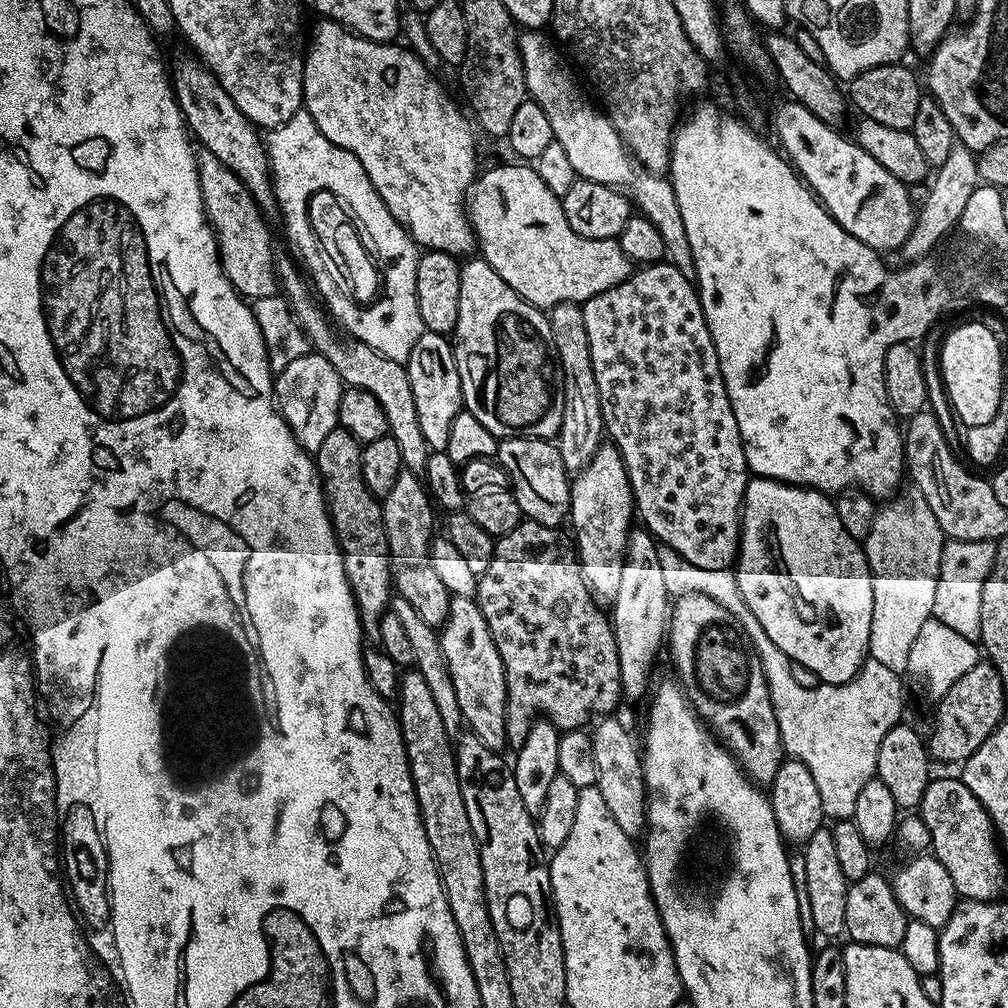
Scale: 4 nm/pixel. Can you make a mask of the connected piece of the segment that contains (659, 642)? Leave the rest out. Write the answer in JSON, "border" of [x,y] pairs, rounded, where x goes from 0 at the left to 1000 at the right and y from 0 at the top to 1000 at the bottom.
{"border":[[[628,523],[623,530],[623,541],[619,547],[617,570],[613,580],[613,593],[605,600],[607,628],[613,641],[615,677],[620,691],[635,694],[644,686],[643,674],[647,671],[647,658],[651,646],[656,646],[661,635],[661,624],[665,618],[665,592],[657,562],[653,559],[653,537],[642,524]]]}

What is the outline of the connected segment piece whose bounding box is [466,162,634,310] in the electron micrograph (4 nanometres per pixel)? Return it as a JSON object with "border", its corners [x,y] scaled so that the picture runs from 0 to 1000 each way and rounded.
{"border":[[[520,161],[496,163],[485,171],[477,170],[462,191],[462,209],[468,221],[468,231],[472,233],[475,253],[480,259],[522,300],[531,306],[547,308],[555,302],[573,302],[578,304],[585,296],[628,277],[627,257],[617,248],[614,237],[590,238],[577,236],[565,228],[562,220],[557,195],[552,194],[542,185],[531,166]]]}

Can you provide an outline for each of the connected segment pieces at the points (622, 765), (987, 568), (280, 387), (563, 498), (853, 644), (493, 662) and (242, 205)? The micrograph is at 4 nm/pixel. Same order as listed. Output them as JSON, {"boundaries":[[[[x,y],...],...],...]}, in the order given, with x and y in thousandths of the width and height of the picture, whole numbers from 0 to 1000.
{"boundaries":[[[[599,712],[591,723],[586,723],[587,747],[591,761],[589,781],[597,788],[605,808],[621,828],[631,831],[638,826],[643,813],[643,795],[639,780],[639,755],[633,734],[623,727],[623,722],[612,712]]],[[[940,536],[932,559],[931,581],[927,585],[926,612],[949,629],[964,636],[971,636],[974,629],[974,585],[988,556],[988,540],[982,536]]],[[[313,347],[301,351],[283,366],[273,370],[274,403],[303,448],[312,450],[315,442],[319,442],[320,437],[327,432],[327,427],[331,427],[336,422],[335,403],[339,399],[342,384],[331,363]]],[[[505,433],[493,439],[490,456],[500,463],[506,486],[523,515],[551,525],[557,523],[559,516],[561,519],[564,515],[567,502],[565,469],[548,437],[535,437],[529,433]]],[[[759,472],[743,475],[738,487],[738,503],[734,506],[734,546],[730,550],[728,566],[732,575],[732,585],[736,585],[736,593],[740,593],[740,601],[744,601],[748,613],[756,617],[756,625],[764,632],[764,637],[776,645],[787,659],[795,659],[808,665],[814,677],[819,679],[837,679],[846,675],[856,661],[861,648],[863,637],[864,610],[867,609],[867,581],[865,568],[857,555],[857,546],[854,537],[843,534],[831,515],[831,506],[828,499],[818,489],[809,484],[795,484],[793,480],[777,480],[775,476],[761,476]]],[[[449,591],[444,616],[436,624],[435,630],[440,656],[450,677],[450,688],[454,688],[454,700],[463,725],[478,732],[478,736],[482,736],[486,744],[499,747],[504,736],[502,669],[498,653],[494,649],[494,641],[490,641],[486,621],[482,621],[482,613],[478,613],[478,605],[471,594]]],[[[198,147],[194,153],[196,177],[200,188],[202,211],[214,232],[214,243],[218,245],[218,262],[224,276],[234,285],[235,290],[247,299],[275,293],[273,256],[270,243],[272,234],[266,227],[263,215],[252,200],[248,188],[208,149]]]]}

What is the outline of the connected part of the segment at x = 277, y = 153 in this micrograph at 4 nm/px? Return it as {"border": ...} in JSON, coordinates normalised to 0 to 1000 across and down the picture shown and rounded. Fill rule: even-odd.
{"border":[[[304,109],[288,116],[282,123],[269,128],[264,135],[266,163],[270,166],[270,188],[274,191],[274,204],[277,213],[282,213],[286,221],[285,237],[298,249],[301,265],[307,275],[317,270],[317,242],[313,239],[315,230],[306,218],[306,201],[315,189],[327,189],[341,206],[345,205],[353,213],[352,221],[359,227],[368,249],[376,262],[376,285],[379,289],[368,304],[352,301],[348,293],[329,294],[323,306],[332,316],[341,320],[346,334],[378,349],[383,355],[401,361],[411,347],[411,339],[423,328],[419,312],[415,312],[415,260],[418,247],[401,225],[383,208],[383,200],[371,188],[367,173],[359,169],[359,161],[339,149],[327,137],[315,129],[312,117]]]}

